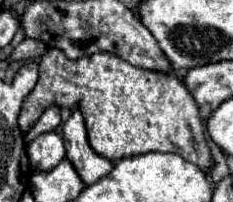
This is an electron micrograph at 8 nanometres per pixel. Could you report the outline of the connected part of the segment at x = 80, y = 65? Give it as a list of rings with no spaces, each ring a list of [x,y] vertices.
[[[52,48],[40,60],[40,78],[34,90],[24,98],[18,126],[28,130],[42,112],[52,106],[80,110],[90,146],[112,162],[146,152],[174,152],[204,172],[212,166],[198,104],[186,86],[168,72],[132,66],[110,52],[68,60],[60,50]]]

